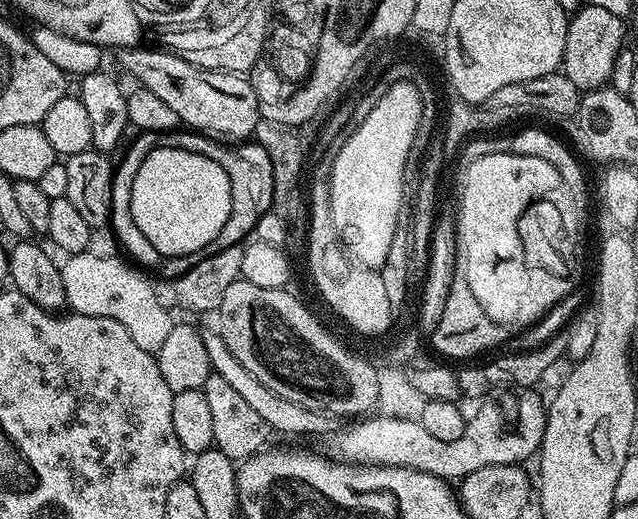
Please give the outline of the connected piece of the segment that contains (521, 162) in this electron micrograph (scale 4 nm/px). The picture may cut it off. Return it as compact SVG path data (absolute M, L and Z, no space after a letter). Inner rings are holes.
M494 153L493 155L481 155L481 159L466 162L467 170L463 173L463 190L457 194L458 202L458 244L461 246L461 277L467 281L468 287L473 291L481 307L486 307L487 312L494 314L498 318L510 317L511 306L517 300L517 294L523 292L524 271L523 264L526 262L523 256L521 239L518 237L518 219L522 213L529 208L538 197L543 197L546 193L554 194L560 186L559 173L553 167L553 163L545 163L545 159L533 159L529 155L513 155L512 153Z

